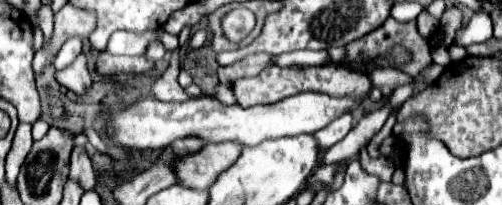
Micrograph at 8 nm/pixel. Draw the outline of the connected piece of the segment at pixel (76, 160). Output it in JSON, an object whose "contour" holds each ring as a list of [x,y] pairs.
{"contour":[[[75,145],[71,153],[71,177],[81,183],[83,189],[93,189],[95,187],[95,171],[91,165],[91,159],[87,157],[87,151],[79,145]]]}

